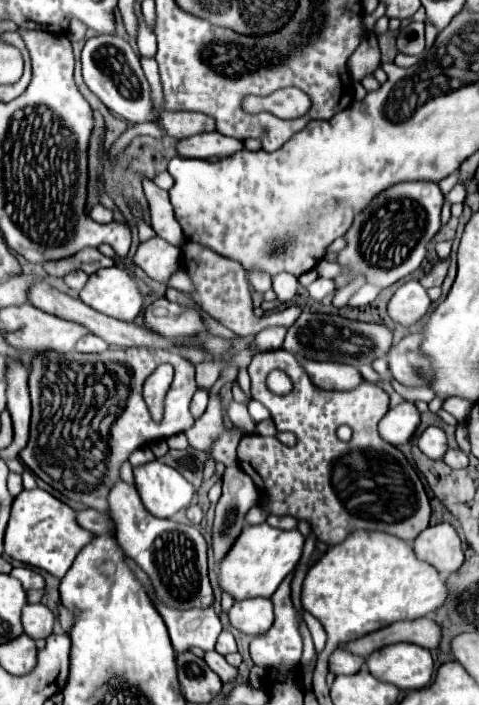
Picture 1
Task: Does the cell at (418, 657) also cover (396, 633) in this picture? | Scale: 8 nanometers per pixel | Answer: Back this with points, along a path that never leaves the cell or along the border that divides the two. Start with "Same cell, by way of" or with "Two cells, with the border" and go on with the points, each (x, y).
Two cells, with the border (364, 660), (373, 651), (377, 651), (377, 649), (402, 642), (412, 643), (433, 652)

